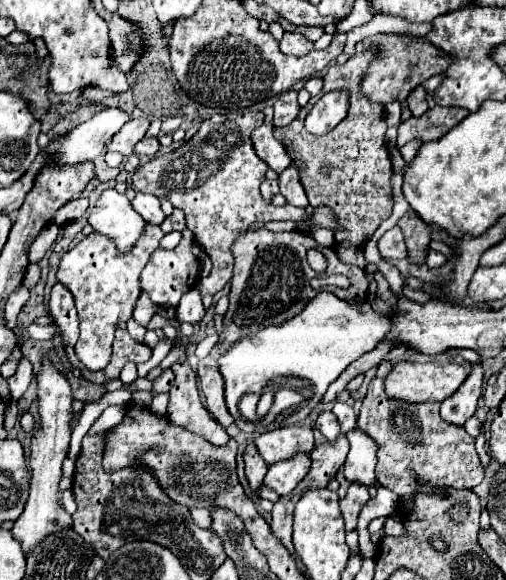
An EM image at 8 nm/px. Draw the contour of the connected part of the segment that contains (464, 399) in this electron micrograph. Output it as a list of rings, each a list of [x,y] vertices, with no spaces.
[[[474,365],[466,383],[462,383],[462,387],[452,397],[442,401],[440,409],[442,419],[446,423],[462,427],[470,417],[474,417],[480,393],[482,393],[482,367]]]

